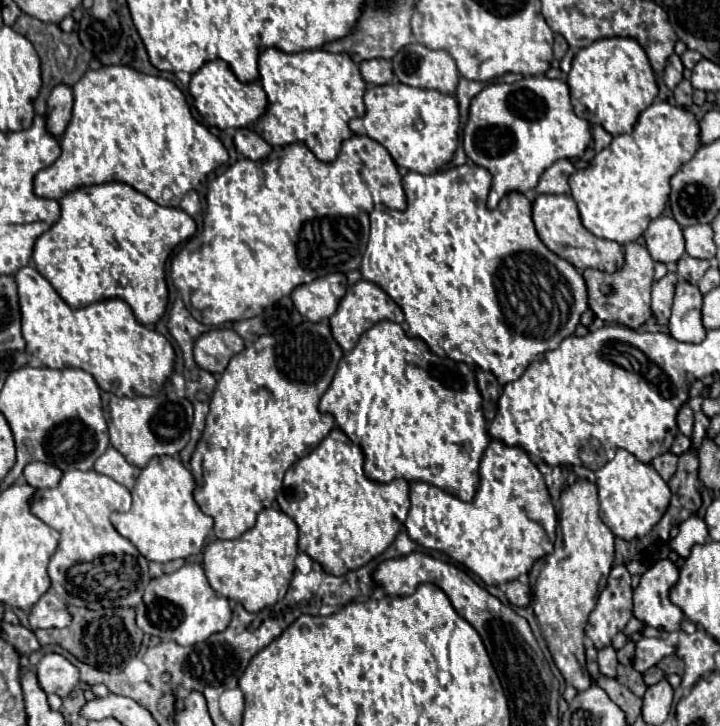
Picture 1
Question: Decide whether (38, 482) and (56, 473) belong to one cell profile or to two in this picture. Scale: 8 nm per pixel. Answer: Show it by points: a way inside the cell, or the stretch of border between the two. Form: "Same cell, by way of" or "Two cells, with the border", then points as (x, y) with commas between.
Same cell, by way of (47, 479)

